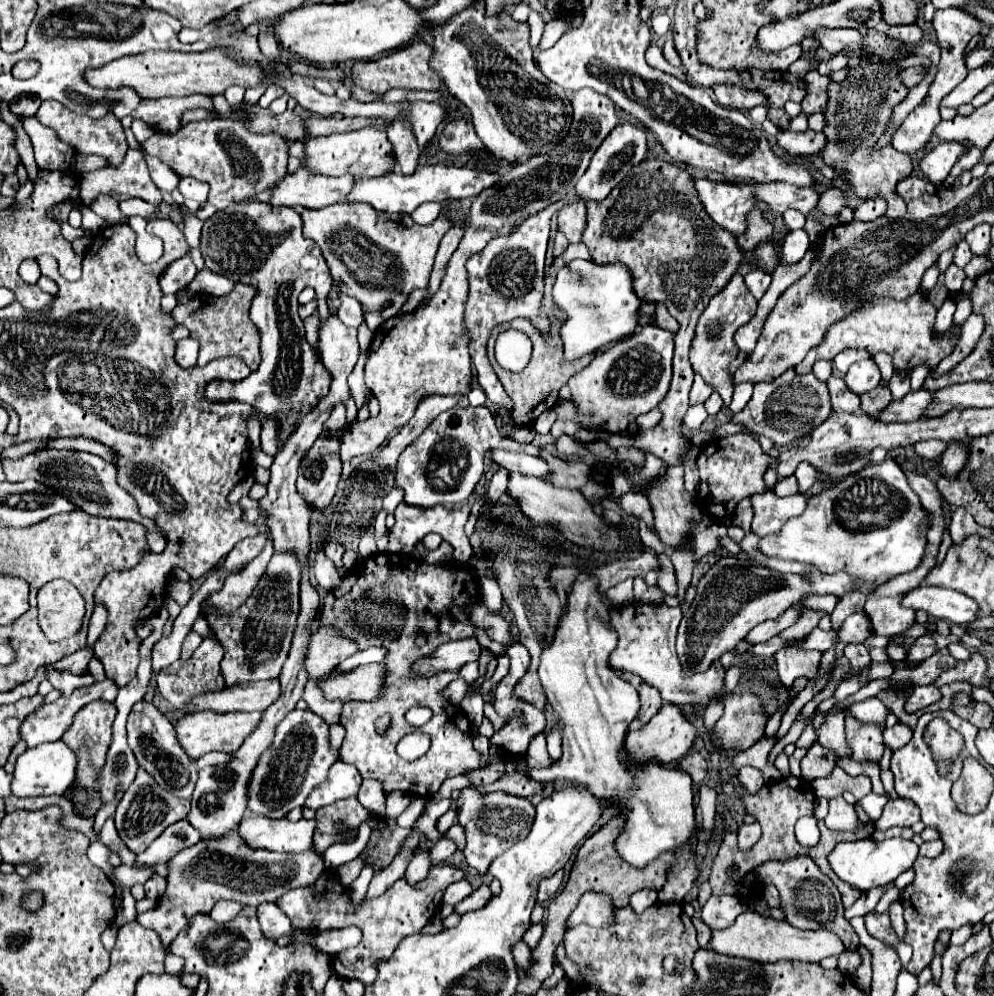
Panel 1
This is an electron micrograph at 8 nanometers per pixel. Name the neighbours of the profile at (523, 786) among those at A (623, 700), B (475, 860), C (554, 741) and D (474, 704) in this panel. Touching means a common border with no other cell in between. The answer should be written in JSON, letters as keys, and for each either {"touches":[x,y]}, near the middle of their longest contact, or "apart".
{"A":{"touches":[529,776]},"B":{"touches":[506,793]},"C":"apart","D":"apart"}

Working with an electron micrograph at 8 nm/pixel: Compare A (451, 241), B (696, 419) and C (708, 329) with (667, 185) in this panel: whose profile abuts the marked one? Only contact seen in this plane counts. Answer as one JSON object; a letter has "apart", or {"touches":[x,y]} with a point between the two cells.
{"A":"apart","B":{"touches":[686,414]},"C":{"touches":[698,320]}}

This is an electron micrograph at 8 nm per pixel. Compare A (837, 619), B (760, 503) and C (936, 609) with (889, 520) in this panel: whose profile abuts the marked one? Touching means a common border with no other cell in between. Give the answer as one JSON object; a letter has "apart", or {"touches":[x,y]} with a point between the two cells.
{"A":{"touches":[865,598]},"B":{"touches":[785,522]},"C":{"touches":[906,606]}}

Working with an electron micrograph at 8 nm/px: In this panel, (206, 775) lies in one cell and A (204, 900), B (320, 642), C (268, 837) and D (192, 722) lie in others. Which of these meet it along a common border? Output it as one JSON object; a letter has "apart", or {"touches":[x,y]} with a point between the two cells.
{"A":{"touches":[218,838]},"B":{"touches":[303,654]},"C":{"touches":[241,819]},"D":{"touches":[250,732]}}

